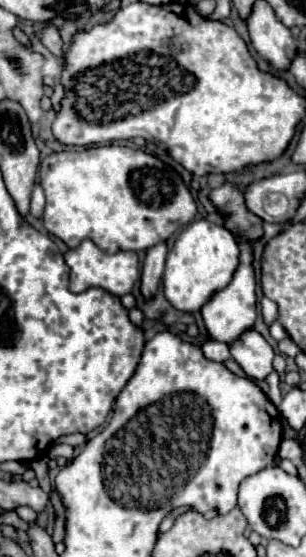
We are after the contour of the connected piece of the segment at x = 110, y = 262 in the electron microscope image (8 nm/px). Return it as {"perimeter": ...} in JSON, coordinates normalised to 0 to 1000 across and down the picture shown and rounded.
{"perimeter":[[[271,431],[265,442],[225,449],[212,456],[212,470],[232,481],[232,524],[278,524],[297,513],[337,517],[376,531],[402,531],[422,528],[441,513],[441,506],[454,503],[461,488],[454,488],[454,463],[441,452],[376,452],[376,456],[350,456],[337,452],[310,434],[297,431]]]}

